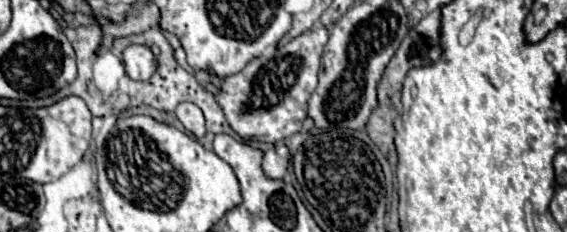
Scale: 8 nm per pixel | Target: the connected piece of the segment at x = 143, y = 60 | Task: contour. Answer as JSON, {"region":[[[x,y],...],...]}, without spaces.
{"region":[[[130,45],[130,47],[126,47],[124,55],[122,55],[122,61],[126,65],[126,73],[132,79],[138,79],[138,81],[150,79],[154,75],[156,67],[158,67],[156,55],[146,45]]]}

